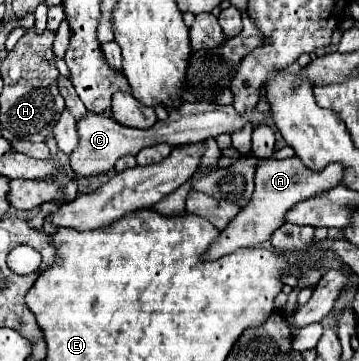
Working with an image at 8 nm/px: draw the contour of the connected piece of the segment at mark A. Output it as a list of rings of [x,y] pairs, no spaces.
[[[299,157],[293,159],[283,159],[283,161],[273,161],[273,159],[265,159],[255,173],[255,191],[251,201],[241,207],[241,211],[233,217],[233,221],[229,221],[229,225],[219,233],[217,241],[213,241],[213,245],[203,253],[201,259],[209,261],[209,259],[219,259],[223,255],[233,253],[235,249],[243,249],[243,247],[257,247],[263,241],[267,241],[275,229],[279,229],[279,225],[283,225],[287,211],[309,197],[315,197],[321,191],[333,189],[339,179],[343,177],[343,167],[337,163],[327,165],[321,173],[313,173],[311,169],[307,169]]]

